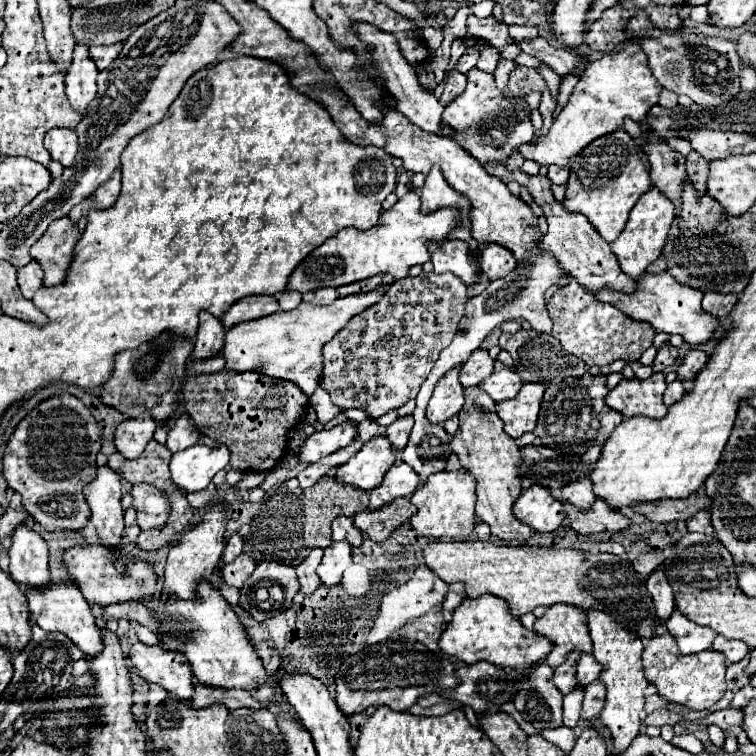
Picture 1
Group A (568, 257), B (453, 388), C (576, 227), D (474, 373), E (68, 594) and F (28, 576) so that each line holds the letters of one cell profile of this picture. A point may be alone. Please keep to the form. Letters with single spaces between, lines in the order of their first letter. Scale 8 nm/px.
A C
B
D
E
F

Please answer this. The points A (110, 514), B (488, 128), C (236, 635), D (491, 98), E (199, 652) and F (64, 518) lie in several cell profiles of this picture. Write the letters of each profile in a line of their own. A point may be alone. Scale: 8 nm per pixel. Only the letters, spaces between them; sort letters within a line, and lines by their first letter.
A
B D
C E
F

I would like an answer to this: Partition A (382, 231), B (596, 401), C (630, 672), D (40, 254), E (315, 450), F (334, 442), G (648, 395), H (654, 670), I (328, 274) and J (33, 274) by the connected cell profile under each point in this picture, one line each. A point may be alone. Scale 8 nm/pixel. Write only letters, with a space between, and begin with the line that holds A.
A I
B
C
D
E F
G
H
J

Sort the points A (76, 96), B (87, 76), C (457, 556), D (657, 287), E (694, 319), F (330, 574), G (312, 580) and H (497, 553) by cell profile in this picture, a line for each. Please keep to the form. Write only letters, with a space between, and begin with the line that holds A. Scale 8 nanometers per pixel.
A B
C H
D E
F
G

